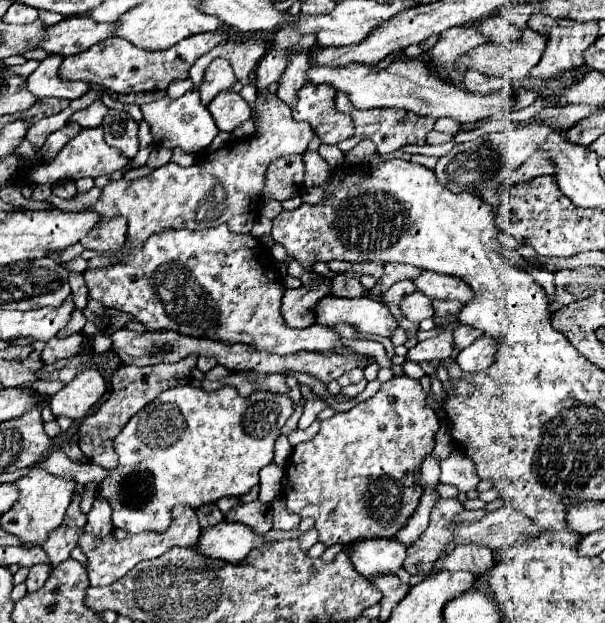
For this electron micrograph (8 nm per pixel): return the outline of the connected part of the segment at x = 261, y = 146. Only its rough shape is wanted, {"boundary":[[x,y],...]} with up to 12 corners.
{"boundary":[[257,92],[257,134],[195,166],[109,182],[91,208],[127,220],[125,262],[165,230],[249,234],[269,162],[305,152],[307,122]]}

